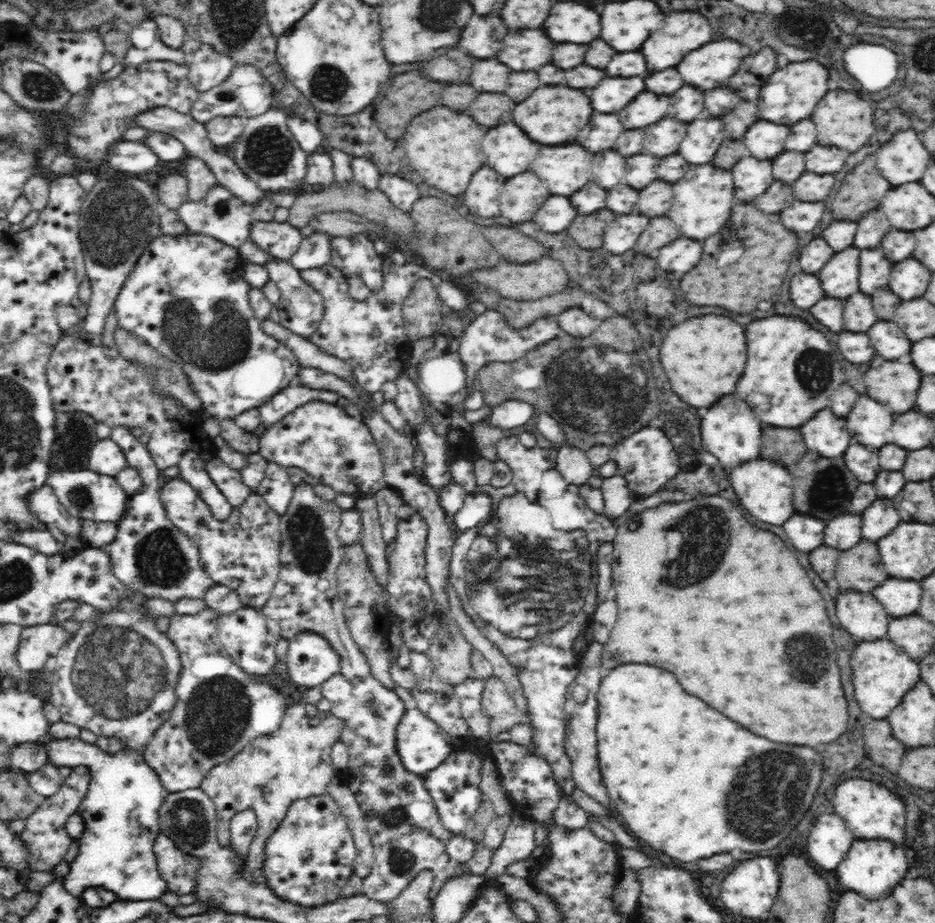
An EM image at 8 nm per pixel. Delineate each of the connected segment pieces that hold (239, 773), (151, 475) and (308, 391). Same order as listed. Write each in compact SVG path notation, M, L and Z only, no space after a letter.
M306 703L290 704L280 726L272 734L250 740L237 755L213 766L200 786L214 803L220 846L229 846L229 822L234 816L248 809L252 809L256 815L257 833L251 842L246 866L252 874L252 881L262 885L267 885L263 872L265 844L279 827L287 808L298 799L327 794L327 784L338 772L333 766L331 752L340 738L344 721L328 716L318 726L310 726L310 716L305 705Z
M124 427L114 428L110 434L110 439L123 451L128 465L137 470L144 484L140 494L129 498L127 509L117 524L115 539L102 549L110 556L114 576L117 576L128 590L144 594L148 598L165 598L174 603L180 598L203 598L207 594L208 588L215 585L214 581L200 567L199 548L185 534L182 534L182 531L174 528L174 524L167 517L164 503L160 499L161 489L164 488L166 481L160 478L160 472L149 454L147 446L140 444L132 436L131 430Z
M296 383L287 386L286 389L273 396L268 402L257 407L262 420L262 428L266 429L273 426L276 422L280 422L282 418L286 418L286 415L299 406L312 401L329 402L338 405L352 418L359 415L356 407L346 397L329 390L312 389Z

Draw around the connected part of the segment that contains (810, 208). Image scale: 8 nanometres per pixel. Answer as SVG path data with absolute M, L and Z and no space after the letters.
M794 202L780 212L780 218L786 228L792 232L812 232L822 220L824 204L822 202Z

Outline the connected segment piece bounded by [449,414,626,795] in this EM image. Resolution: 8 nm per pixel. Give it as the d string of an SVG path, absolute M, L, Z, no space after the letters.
M542 414L540 418L535 419L534 423L537 426L537 432L543 434L546 439L550 440L550 442L554 444L554 448L550 448L550 450L543 450L542 448L535 447L528 450L528 448L524 448L524 446L522 446L517 437L508 438L507 436L504 436L499 444L498 457L500 457L510 467L510 469L512 469L512 481L508 484L508 486L501 488L492 487L490 486L491 484L488 484L488 486L480 486L476 483L474 463L470 463L470 461L466 461L465 459L455 460L453 468L455 482L460 485L460 487L464 488L467 493L486 493L492 499L492 517L494 517L494 520L484 523L476 532L460 534L458 539L455 540L455 543L453 544L453 553L451 554L451 563L449 564L449 580L451 580L456 592L461 597L463 608L475 623L475 626L478 628L480 634L484 637L490 637L490 639L494 642L494 645L509 660L509 662L517 668L517 672L519 672L519 681L523 686L523 693L528 700L525 713L527 714L527 722L533 728L530 745L531 752L536 755L536 757L544 759L544 761L550 765L554 780L556 781L556 784L558 784L558 787L560 787L560 792L564 795L571 795L576 788L576 783L574 783L574 777L572 777L570 757L566 755L566 751L564 750L565 726L567 720L564 711L564 702L566 692L569 689L569 684L576 678L583 657L583 655L574 654L572 642L574 642L577 635L582 632L582 628L590 623L592 614L597 609L596 582L598 579L598 559L596 554L598 552L598 547L606 542L614 543L619 526L626 519L612 519L609 516L606 516L604 512L602 512L602 514L598 514L584 502L584 499L578 494L578 486L573 484L569 484L566 492L564 492L564 494L562 494L559 498L550 498L550 500L538 502L537 494L543 478L543 472L554 468L557 451L560 446L562 447L564 445L565 431L561 428L561 425L548 414Z

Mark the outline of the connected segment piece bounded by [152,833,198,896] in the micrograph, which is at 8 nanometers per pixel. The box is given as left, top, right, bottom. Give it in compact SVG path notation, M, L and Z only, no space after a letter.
M161 833L152 844L160 877L166 881L170 893L190 895L194 891L194 874L198 863L194 857L184 855L170 837Z

